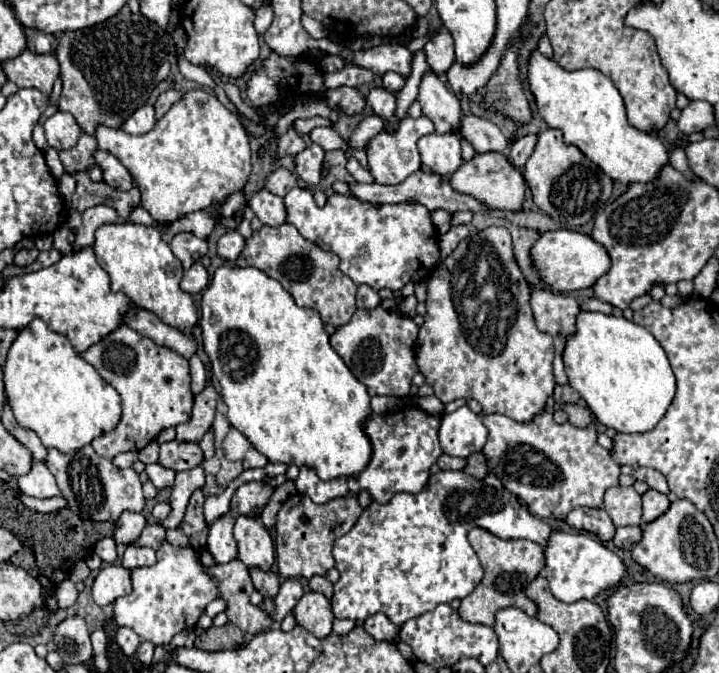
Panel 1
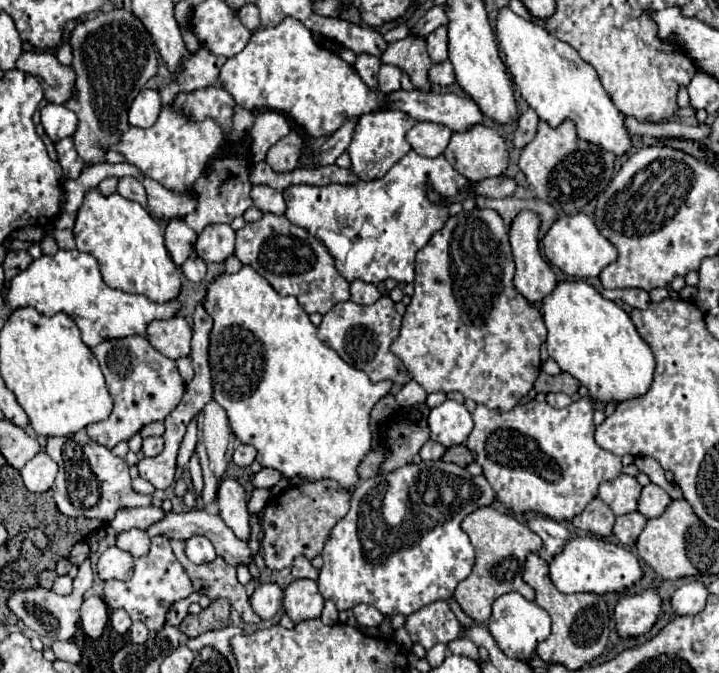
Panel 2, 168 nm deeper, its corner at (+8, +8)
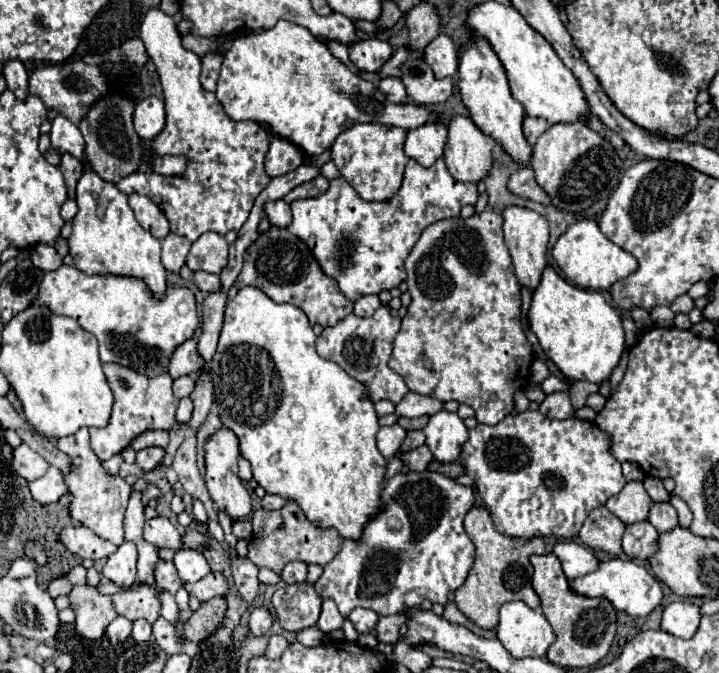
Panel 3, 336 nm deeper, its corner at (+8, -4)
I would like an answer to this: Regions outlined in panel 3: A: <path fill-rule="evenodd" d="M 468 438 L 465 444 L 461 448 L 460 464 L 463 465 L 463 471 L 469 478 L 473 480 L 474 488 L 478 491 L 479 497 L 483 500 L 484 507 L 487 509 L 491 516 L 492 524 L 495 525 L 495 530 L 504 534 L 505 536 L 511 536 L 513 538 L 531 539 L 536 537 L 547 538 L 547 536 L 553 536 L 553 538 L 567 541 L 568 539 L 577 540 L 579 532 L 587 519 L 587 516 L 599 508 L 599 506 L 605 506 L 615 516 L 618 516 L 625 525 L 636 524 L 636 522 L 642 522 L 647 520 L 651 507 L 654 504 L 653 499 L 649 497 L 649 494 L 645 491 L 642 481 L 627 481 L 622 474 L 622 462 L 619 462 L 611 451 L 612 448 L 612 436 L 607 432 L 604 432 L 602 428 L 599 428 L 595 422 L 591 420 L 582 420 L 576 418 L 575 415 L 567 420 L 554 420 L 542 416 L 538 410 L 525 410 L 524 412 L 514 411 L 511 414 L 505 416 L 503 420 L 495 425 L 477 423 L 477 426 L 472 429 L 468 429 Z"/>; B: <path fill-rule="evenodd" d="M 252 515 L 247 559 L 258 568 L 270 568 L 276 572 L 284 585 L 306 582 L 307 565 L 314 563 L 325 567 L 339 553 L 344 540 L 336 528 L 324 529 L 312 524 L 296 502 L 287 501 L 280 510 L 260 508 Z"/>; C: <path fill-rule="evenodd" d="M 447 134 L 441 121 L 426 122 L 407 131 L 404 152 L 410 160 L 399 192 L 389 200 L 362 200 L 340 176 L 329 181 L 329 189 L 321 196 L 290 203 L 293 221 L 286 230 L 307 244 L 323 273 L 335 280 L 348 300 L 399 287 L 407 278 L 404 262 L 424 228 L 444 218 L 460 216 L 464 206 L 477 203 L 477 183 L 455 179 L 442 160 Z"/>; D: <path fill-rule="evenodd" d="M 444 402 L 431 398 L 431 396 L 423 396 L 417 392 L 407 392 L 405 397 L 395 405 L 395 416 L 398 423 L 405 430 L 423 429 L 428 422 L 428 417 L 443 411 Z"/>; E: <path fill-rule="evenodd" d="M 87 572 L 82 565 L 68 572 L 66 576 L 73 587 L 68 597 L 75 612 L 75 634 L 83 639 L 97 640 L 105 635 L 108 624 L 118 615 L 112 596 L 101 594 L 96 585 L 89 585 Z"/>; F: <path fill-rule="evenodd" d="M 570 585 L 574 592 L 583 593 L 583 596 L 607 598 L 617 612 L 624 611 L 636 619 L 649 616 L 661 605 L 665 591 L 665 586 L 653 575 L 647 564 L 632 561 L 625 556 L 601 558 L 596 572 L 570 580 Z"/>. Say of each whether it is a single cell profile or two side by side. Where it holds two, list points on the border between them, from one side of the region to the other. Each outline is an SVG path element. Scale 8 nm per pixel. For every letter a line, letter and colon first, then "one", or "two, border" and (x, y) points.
A: two, border (628, 481), (616, 493), (604, 505)
B: two, border (307, 564), (304, 561), (289, 560), (282, 567), (280, 575)
C: two, border (441, 158), (439, 157), (428, 166), (423, 166), (415, 159), (410, 159)
D: two, border (428, 416), (424, 414), (398, 418)
E: one
F: one

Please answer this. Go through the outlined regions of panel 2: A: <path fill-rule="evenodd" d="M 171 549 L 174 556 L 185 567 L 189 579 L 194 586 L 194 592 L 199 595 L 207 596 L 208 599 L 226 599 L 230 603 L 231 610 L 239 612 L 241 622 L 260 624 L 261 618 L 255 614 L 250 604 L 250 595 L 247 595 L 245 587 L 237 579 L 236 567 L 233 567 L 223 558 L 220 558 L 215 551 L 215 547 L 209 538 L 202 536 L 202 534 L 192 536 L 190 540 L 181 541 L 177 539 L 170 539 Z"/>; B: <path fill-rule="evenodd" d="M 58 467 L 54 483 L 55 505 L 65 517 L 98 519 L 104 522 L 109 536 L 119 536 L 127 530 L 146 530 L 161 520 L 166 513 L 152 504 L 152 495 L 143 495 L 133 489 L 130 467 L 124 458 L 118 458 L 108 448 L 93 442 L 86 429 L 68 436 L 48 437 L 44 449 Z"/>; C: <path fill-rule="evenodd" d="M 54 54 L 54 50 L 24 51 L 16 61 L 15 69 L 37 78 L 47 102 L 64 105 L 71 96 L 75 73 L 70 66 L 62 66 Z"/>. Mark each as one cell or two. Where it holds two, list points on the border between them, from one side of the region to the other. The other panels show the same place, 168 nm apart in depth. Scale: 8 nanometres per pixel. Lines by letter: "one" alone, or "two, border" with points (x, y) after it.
A: two, border (185, 541), (185, 555), (195, 563), (208, 562), (217, 554)
B: two, border (150, 505), (121, 507), (111, 519), (104, 523)
C: one

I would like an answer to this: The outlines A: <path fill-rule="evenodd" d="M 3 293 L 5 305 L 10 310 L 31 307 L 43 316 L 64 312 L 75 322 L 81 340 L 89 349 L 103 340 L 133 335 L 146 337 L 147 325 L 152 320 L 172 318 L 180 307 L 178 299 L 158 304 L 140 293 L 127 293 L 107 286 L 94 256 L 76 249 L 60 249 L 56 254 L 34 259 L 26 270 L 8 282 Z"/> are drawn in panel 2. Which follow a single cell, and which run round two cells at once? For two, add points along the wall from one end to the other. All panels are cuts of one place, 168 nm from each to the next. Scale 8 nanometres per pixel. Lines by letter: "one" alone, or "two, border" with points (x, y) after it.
A: one

